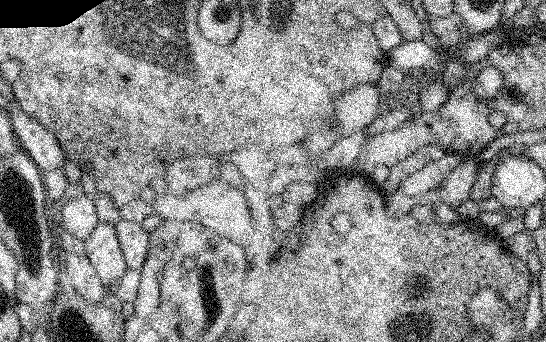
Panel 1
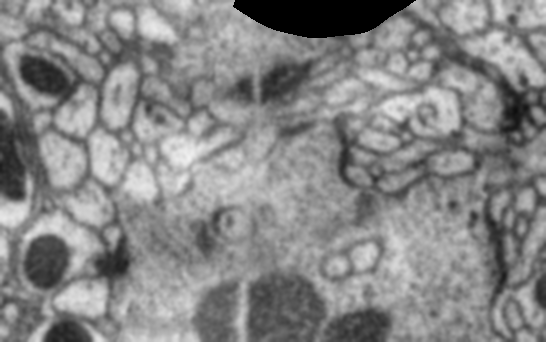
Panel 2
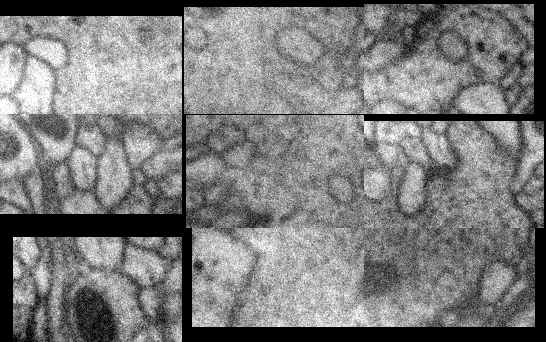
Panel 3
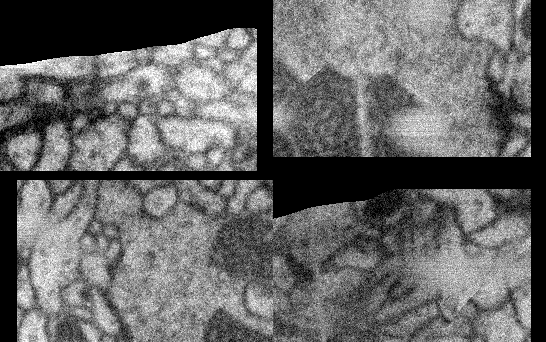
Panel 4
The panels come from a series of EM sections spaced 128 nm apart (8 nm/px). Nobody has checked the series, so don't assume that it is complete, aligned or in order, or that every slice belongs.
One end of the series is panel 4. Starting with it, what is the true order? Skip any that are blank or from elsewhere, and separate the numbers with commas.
4, 2, 3, 1

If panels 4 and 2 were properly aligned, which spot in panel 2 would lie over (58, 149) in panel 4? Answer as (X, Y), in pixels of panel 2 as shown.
(517, 101)

